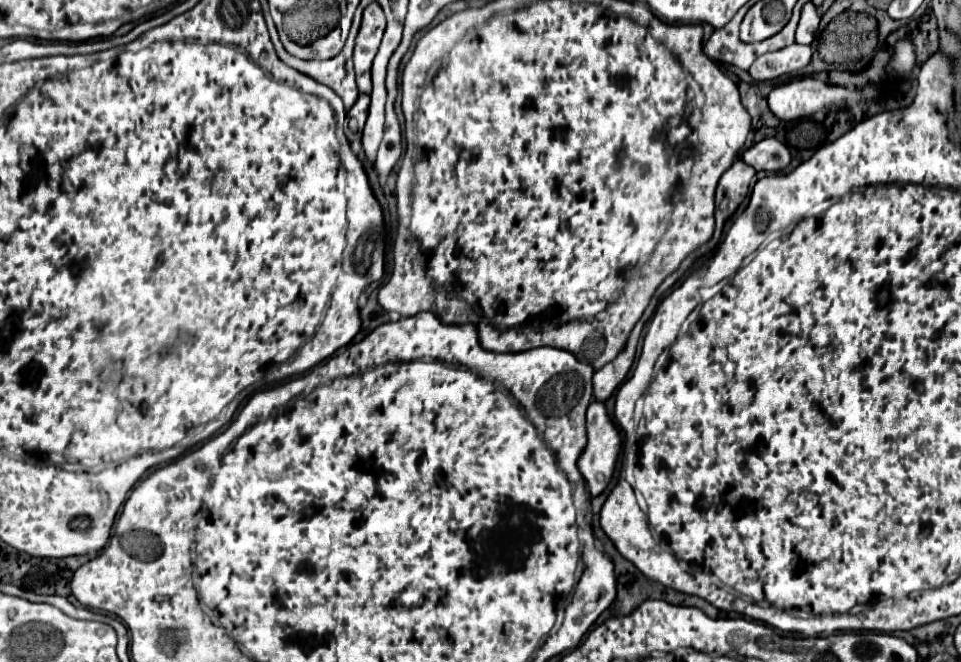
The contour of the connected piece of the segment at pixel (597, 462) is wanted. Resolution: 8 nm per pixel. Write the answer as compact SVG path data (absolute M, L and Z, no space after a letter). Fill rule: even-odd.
M593 401L587 409L587 437L589 443L577 465L587 481L589 493L597 497L611 483L621 451L621 435L601 401Z

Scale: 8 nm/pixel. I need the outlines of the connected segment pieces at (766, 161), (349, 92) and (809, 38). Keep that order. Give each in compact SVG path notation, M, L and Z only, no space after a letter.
M763 139L759 143L755 143L753 147L745 149L741 159L745 163L749 163L755 171L783 171L789 161L791 161L791 155L789 155L789 149L779 143L777 139Z
M349 43L345 45L345 49L329 59L329 61L301 61L297 57L291 57L285 49L275 47L277 57L291 69L331 87L345 103L347 109L351 109L351 105L355 103L359 89L355 83L355 71L353 71L353 59L351 59L351 47Z
M805 3L803 11L801 11L801 21L799 21L799 27L797 27L797 43L811 45L815 41L815 37L817 37L819 21L821 21L821 17L817 15L815 5Z

